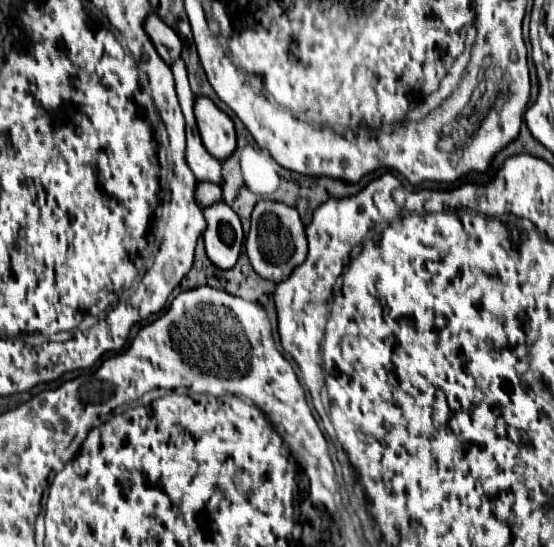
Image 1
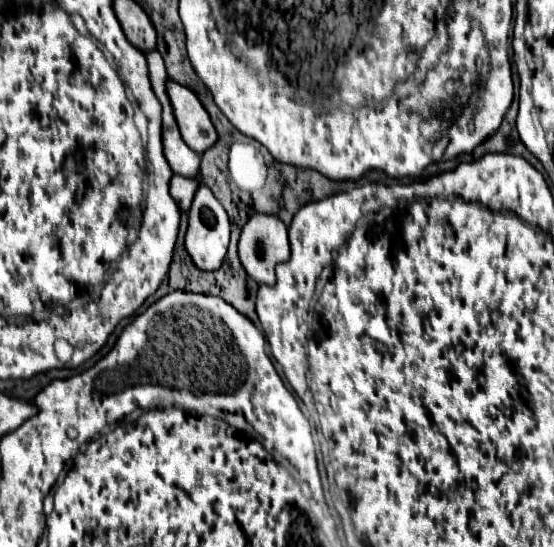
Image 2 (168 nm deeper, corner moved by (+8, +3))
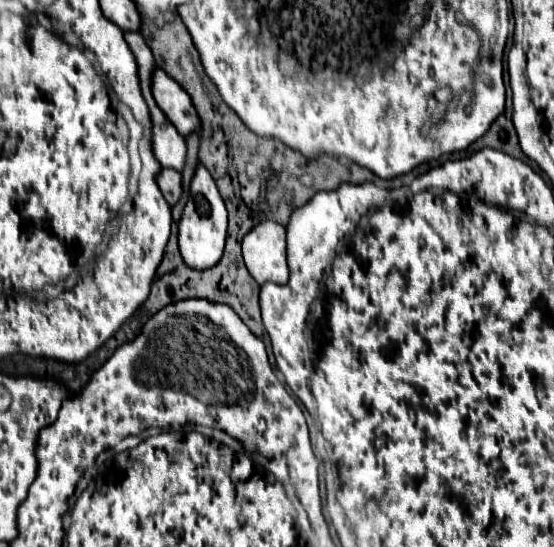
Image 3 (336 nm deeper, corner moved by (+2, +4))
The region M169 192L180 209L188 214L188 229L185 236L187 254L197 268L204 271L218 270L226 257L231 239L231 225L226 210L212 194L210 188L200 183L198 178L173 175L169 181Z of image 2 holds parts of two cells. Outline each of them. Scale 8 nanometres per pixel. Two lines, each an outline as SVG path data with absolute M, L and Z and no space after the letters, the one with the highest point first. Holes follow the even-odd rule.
M173 175L171 181L169 181L169 192L180 209L184 212L188 212L194 196L196 195L196 190L200 186L199 179L195 178L185 178L180 175Z
M200 183L187 214L188 229L185 236L187 254L192 258L197 268L204 271L218 270L226 257L231 239L231 225L226 210L212 194L210 188Z

